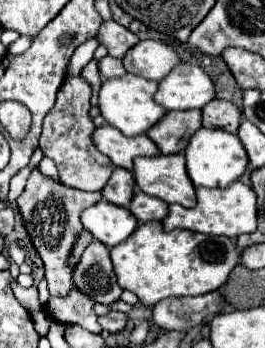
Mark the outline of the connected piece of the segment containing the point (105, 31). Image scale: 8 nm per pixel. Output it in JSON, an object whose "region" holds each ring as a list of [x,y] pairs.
{"region":[[[112,19],[102,21],[96,39],[100,45],[104,45],[108,49],[108,55],[118,57],[118,59],[122,59],[124,53],[138,43],[138,37],[132,31],[128,31],[126,27],[118,25]]]}

